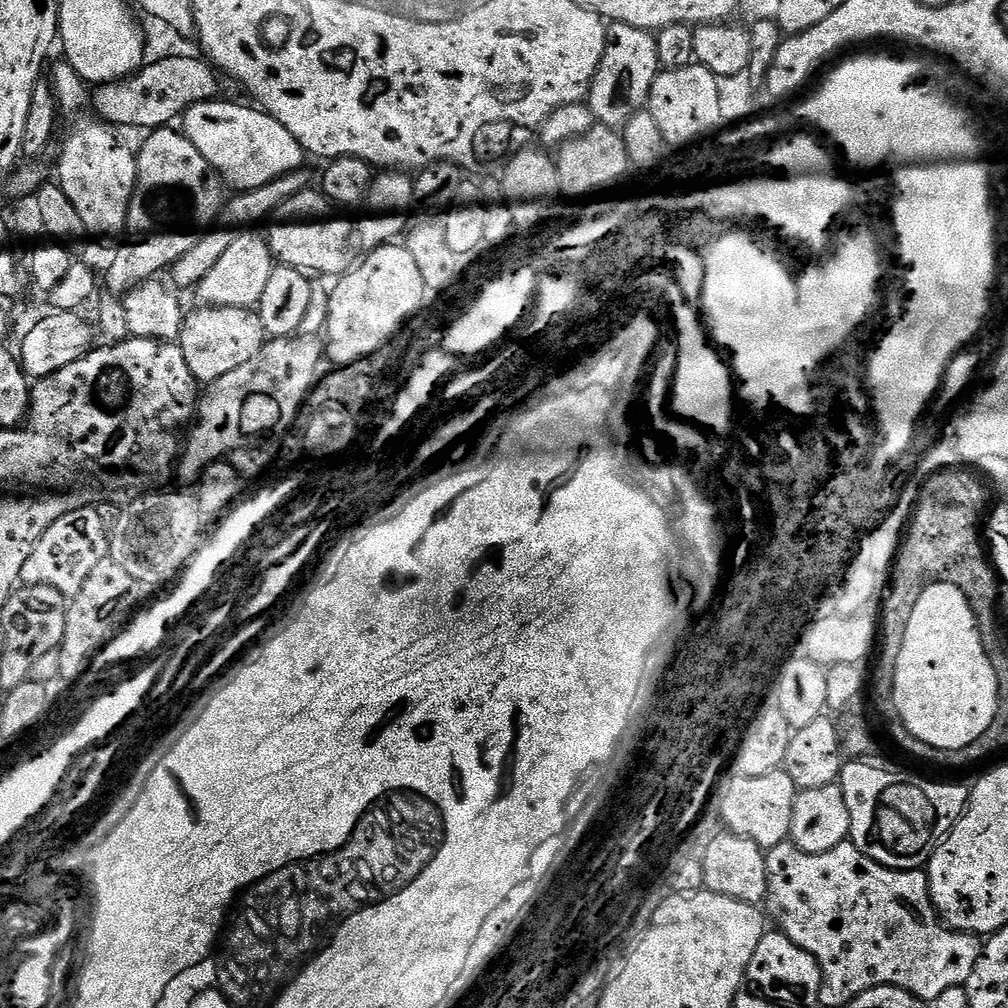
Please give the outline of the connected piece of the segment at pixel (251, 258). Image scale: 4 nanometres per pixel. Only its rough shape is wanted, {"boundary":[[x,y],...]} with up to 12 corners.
{"boundary":[[234,238],[202,278],[199,303],[251,308],[274,267],[267,239]]}

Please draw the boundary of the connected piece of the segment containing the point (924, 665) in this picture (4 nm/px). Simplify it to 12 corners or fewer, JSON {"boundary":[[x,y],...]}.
{"boundary":[[958,586],[921,588],[891,707],[914,738],[962,750],[1000,683]]}

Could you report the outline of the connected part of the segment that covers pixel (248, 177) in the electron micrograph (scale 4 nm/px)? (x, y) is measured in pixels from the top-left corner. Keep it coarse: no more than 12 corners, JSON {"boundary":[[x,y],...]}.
{"boundary":[[192,104],[182,131],[229,189],[305,167],[259,107]]}

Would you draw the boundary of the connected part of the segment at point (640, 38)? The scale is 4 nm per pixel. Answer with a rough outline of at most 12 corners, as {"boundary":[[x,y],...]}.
{"boundary":[[613,23],[586,97],[623,129],[661,70],[649,29]]}

